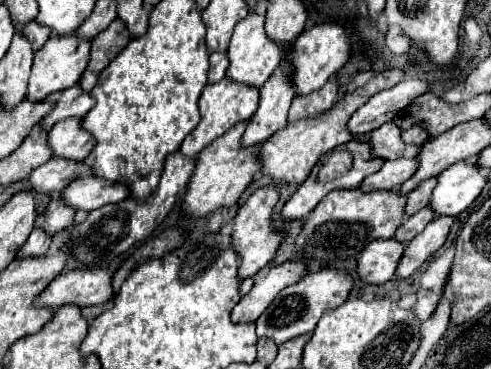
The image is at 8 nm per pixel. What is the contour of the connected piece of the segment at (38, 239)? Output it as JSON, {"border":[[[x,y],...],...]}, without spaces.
{"border":[[[35,227],[33,233],[29,235],[27,243],[19,249],[17,259],[23,259],[23,257],[43,257],[43,255],[47,255],[49,245],[51,245],[51,237],[45,235],[43,229]]]}

